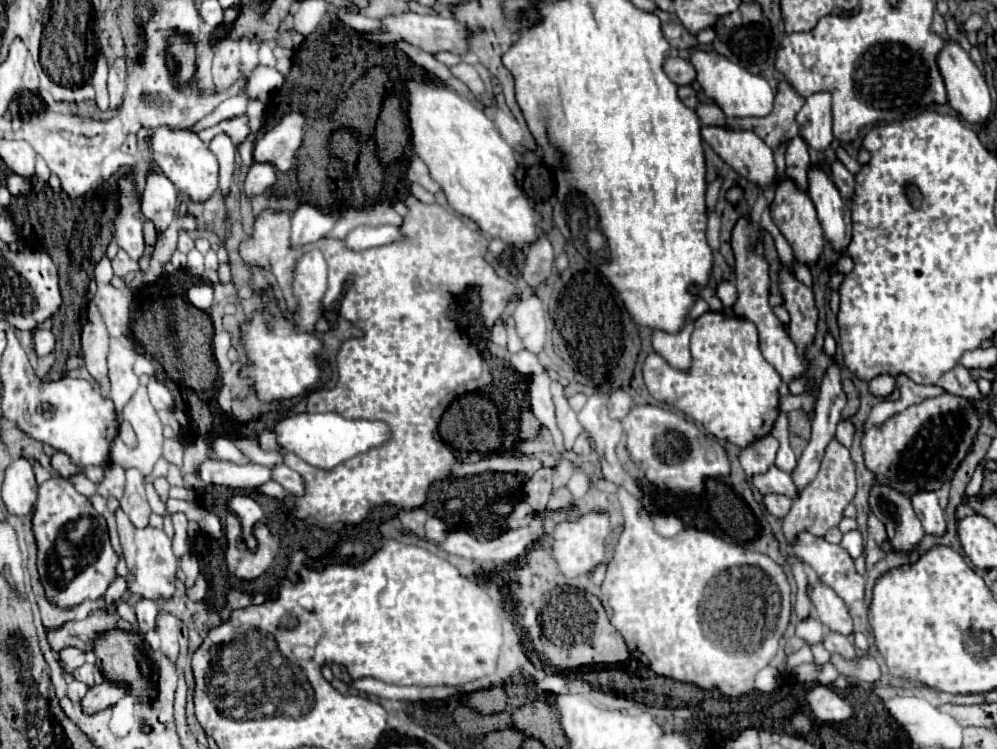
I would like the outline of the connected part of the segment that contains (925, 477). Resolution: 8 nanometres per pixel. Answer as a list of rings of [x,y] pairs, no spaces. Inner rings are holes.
[[[943,393],[925,403],[915,403],[895,413],[881,425],[867,427],[863,435],[863,457],[875,473],[875,483],[887,483],[903,495],[911,491],[935,491],[949,483],[981,427],[981,415],[973,399]]]

